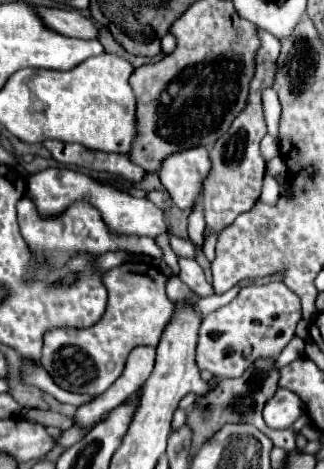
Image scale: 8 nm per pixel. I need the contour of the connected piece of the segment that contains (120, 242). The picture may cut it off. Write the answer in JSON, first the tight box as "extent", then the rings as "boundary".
{"extent":[17,197,163,267],"boundary":[[[23,197],[17,203],[17,213],[19,213],[19,227],[21,235],[29,243],[29,247],[37,253],[39,259],[49,259],[51,267],[61,267],[65,265],[65,259],[73,257],[75,253],[107,253],[107,251],[127,251],[135,255],[149,255],[153,259],[161,259],[163,251],[157,245],[155,239],[151,237],[139,237],[139,235],[115,235],[107,229],[105,221],[101,219],[101,213],[97,207],[93,207],[87,201],[77,201],[69,205],[63,213],[51,217],[39,215],[37,207],[29,197]]]}

